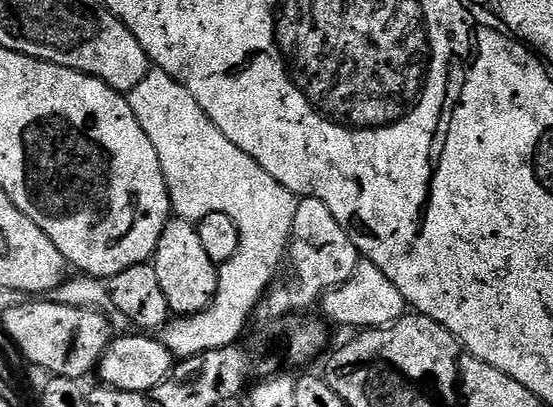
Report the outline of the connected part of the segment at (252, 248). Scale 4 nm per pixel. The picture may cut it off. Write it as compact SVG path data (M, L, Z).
M153 67L149 70L146 78L142 78L142 82L138 82L138 86L134 86L134 90L127 93L127 98L130 110L134 110L134 118L142 122L142 130L146 130L150 142L154 142L154 150L158 150L158 162L162 162L162 174L166 178L173 213L179 219L193 222L199 222L206 218L206 214L215 212L230 214L240 234L238 251L235 252L234 258L219 265L220 281L210 306L206 310L195 312L193 316L176 316L169 319L168 323L159 329L158 338L176 358L197 356L237 343L252 312L254 316L268 289L277 279L276 271L279 270L280 263L285 263L288 243L292 241L298 197L286 190L282 182L270 178L270 174L266 174L266 170L262 170L262 166L258 166L258 162L250 158L250 154L238 150L238 146L234 146L234 142L230 142L230 138L226 138L226 134L222 134L222 130L214 126L214 122L205 114L202 106L198 106L194 94L190 94L186 86L182 86L179 80L166 74L161 68Z

